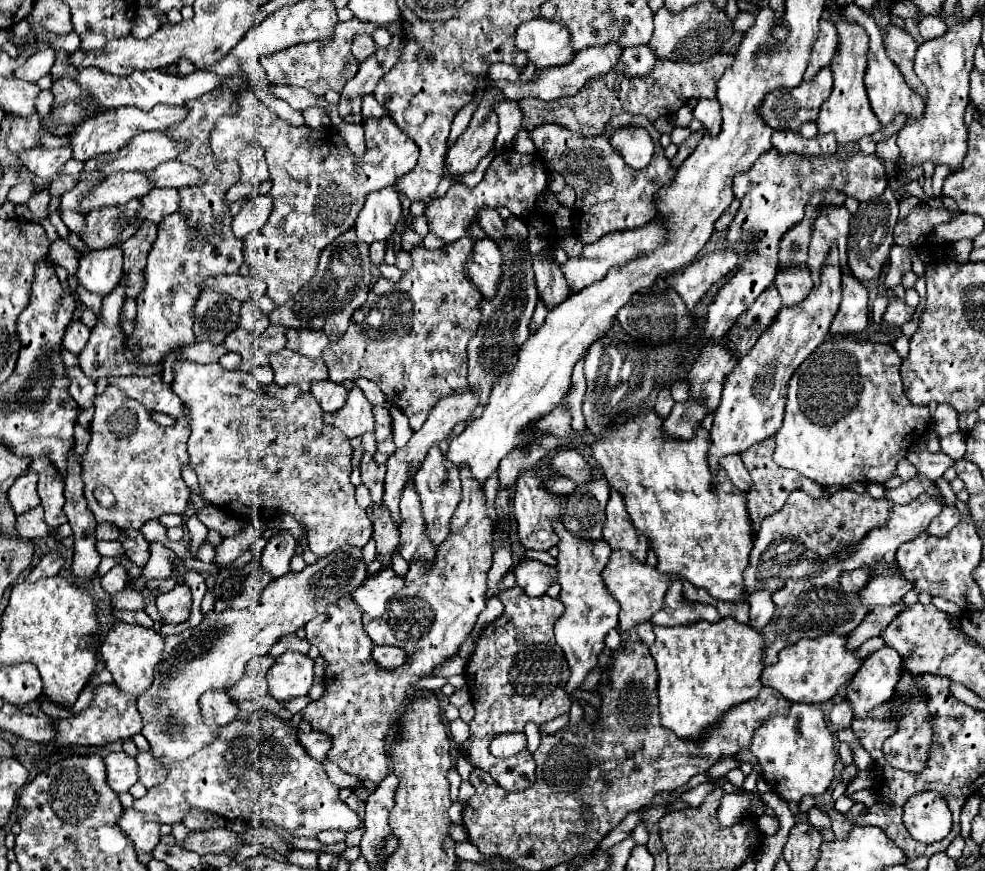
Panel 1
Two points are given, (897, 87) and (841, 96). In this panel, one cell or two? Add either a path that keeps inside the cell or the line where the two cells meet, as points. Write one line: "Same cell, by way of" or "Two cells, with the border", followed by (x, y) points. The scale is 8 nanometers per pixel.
Two cells, with the border (869, 37), (867, 71), (865, 72), (864, 85), (870, 102), (870, 109), (873, 109), (882, 127)

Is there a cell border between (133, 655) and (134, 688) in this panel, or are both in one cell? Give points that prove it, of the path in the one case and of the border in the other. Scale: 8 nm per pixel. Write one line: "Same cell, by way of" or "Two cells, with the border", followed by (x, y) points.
Same cell, by way of (132, 672)

